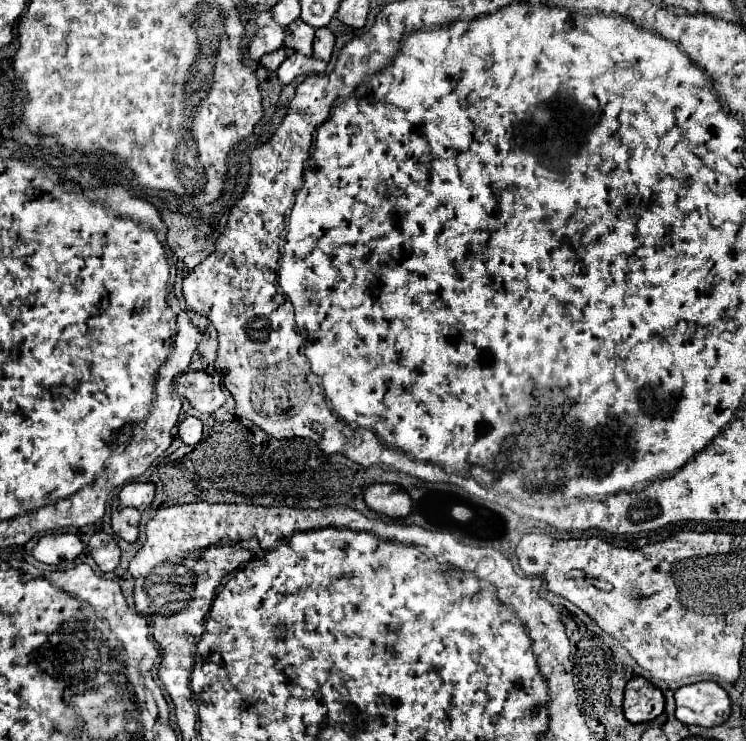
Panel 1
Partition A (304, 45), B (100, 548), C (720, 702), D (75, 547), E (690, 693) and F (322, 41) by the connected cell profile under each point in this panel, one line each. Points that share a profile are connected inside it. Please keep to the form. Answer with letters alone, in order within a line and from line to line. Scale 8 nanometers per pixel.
A
B
C E
D
F

